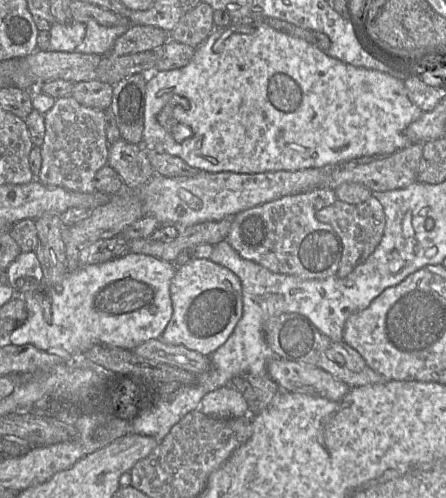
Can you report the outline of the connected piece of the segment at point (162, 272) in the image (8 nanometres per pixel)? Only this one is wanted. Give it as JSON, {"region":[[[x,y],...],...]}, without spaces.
{"region":[[[129,253],[101,264],[83,265],[68,273],[58,285],[40,284],[39,288],[22,293],[28,317],[12,331],[10,343],[33,344],[43,350],[60,348],[72,355],[83,355],[96,344],[132,349],[150,339],[160,338],[173,315],[170,285],[177,268],[173,262],[154,256]]]}

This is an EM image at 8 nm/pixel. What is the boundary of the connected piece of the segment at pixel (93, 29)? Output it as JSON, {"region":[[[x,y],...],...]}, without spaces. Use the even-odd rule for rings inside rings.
{"region":[[[96,21],[86,23],[86,35],[77,46],[76,52],[84,54],[108,55],[115,40],[123,35],[129,26],[102,26]]]}

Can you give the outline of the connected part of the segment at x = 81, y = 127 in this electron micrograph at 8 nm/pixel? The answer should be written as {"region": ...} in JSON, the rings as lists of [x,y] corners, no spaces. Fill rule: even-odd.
{"region":[[[72,96],[57,98],[54,106],[45,113],[46,132],[44,143],[41,145],[43,169],[37,179],[50,186],[64,187],[83,193],[95,192],[96,173],[108,165],[110,144],[106,137],[106,116],[106,111],[86,107]]]}

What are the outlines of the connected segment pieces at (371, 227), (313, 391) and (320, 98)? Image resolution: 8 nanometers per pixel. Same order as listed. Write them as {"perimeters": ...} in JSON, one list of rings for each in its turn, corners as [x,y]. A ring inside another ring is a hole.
{"perimeters":[[[[375,196],[360,204],[351,204],[337,199],[333,204],[319,210],[317,219],[331,225],[342,240],[343,253],[336,274],[340,278],[346,277],[374,252],[381,242],[386,227],[383,205]]],[[[278,356],[268,362],[267,373],[282,391],[322,397],[331,401],[343,400],[352,389],[319,367]]],[[[241,18],[241,19],[232,19],[231,23],[225,27],[215,27],[213,32],[208,36],[208,38],[203,41],[200,45],[195,48],[195,53],[191,61],[184,67],[173,69],[173,70],[165,70],[165,71],[154,71],[149,74],[149,80],[146,84],[146,96],[145,96],[145,113],[144,113],[144,130],[143,130],[143,141],[142,145],[145,148],[152,148],[158,144],[161,144],[164,147],[166,153],[177,156],[184,160],[189,166],[193,168],[198,168],[201,171],[210,172],[210,173],[219,173],[219,172],[234,172],[241,174],[256,174],[256,173],[264,173],[271,171],[280,171],[280,170],[288,170],[288,171],[297,171],[311,167],[324,167],[324,166],[339,166],[339,164],[348,163],[354,159],[364,157],[364,156],[388,156],[397,152],[408,145],[411,144],[409,139],[406,137],[404,131],[406,127],[411,124],[413,121],[417,120],[423,111],[417,107],[408,97],[404,82],[398,78],[395,78],[387,73],[372,70],[362,67],[356,67],[345,63],[341,60],[328,56],[326,53],[318,49],[317,47],[311,45],[303,39],[300,39],[295,36],[291,36],[290,34],[284,32],[278,32],[269,26],[253,21],[250,18]],[[176,123],[181,123],[183,125],[188,126],[187,133],[183,134],[184,140],[174,139],[172,135],[171,128],[175,126]]]]}

